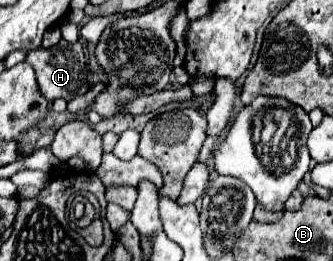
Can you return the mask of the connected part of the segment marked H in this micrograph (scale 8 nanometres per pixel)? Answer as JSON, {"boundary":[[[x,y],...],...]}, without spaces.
{"boundary":[[[61,40],[59,44],[55,44],[49,50],[31,50],[27,54],[27,62],[35,68],[37,74],[37,84],[39,84],[39,92],[47,102],[53,102],[57,98],[63,98],[67,102],[71,102],[73,98],[85,94],[89,90],[89,82],[87,82],[87,64],[85,64],[85,54],[83,54],[83,46],[79,42],[69,44],[67,40]]]}

